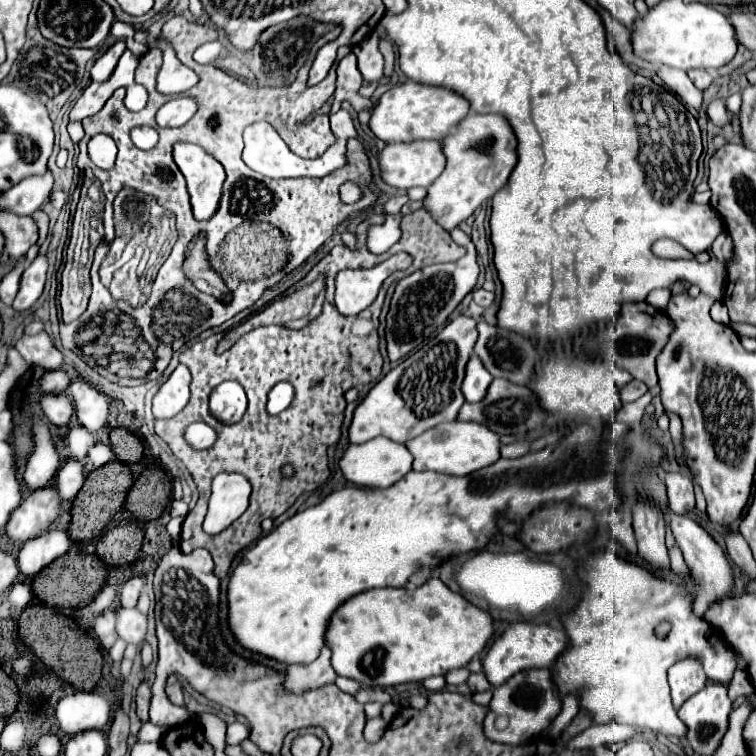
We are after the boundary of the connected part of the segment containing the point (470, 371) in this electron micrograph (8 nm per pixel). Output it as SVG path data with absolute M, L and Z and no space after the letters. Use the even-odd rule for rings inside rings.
M473 355L465 369L465 381L463 381L465 399L469 403L481 401L483 395L487 393L491 381L493 381L493 377L489 375L489 371L485 371L485 367L481 367L481 361L477 359L477 355Z

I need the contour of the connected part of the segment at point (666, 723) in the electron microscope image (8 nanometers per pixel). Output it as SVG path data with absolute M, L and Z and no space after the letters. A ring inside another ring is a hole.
M614 537L609 539L606 548L593 551L585 559L581 579L587 583L583 601L573 615L563 617L571 647L553 669L561 695L579 693L581 707L589 709L595 723L617 721L667 737L683 737L685 725L671 705L667 669L677 661L695 657L703 663L708 680L727 685L735 671L735 655L729 647L725 653L721 631L693 617L691 595L683 585L665 581L623 561L617 554ZM663 619L671 623L671 633L667 639L657 639L653 627Z

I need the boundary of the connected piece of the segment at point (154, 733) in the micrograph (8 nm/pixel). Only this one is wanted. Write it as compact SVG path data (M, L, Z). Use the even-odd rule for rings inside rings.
M145 723L139 733L137 733L137 741L141 743L149 743L149 741L159 741L161 735L167 731L167 727L157 727L153 723Z

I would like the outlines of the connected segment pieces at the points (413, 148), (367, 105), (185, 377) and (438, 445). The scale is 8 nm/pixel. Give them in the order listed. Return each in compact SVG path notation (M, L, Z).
M411 141L411 143L389 143L379 153L381 177L385 183L397 189L411 189L411 187L429 187L443 171L445 171L445 155L441 151L441 141Z
M349 53L339 61L337 67L337 91L335 91L335 103L332 104L329 114L336 113L341 107L341 101L349 101L355 111L367 111L373 113L375 103L367 97L359 97L359 91L363 82L361 73L357 69L357 57Z
M177 365L177 369L153 397L153 415L159 419L169 419L177 415L189 401L189 383L189 369L185 365Z
M453 421L453 423L441 423L425 433L421 433L417 439L405 443L405 447L415 457L413 469L415 471L437 471L437 473L451 473L451 475L469 475L481 467L487 467L489 463L495 463L501 453L501 435L495 431L489 431L489 427L481 423L469 423L469 421Z

